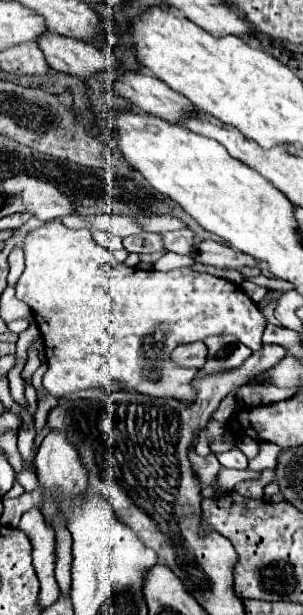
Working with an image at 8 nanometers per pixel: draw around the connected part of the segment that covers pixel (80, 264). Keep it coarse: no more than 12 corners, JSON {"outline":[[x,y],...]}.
{"outline":[[60,220],[24,240],[16,298],[52,396],[156,380],[156,358],[266,318],[190,266],[128,268]]}

